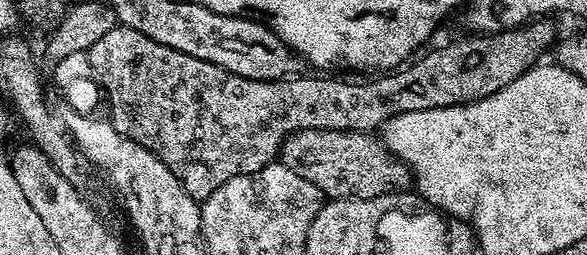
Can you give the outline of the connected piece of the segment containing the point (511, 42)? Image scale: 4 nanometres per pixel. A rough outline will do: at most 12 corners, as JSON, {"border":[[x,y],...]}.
{"border":[[553,21],[375,82],[252,80],[114,26],[86,51],[116,132],[204,200],[297,130],[484,100]]}

